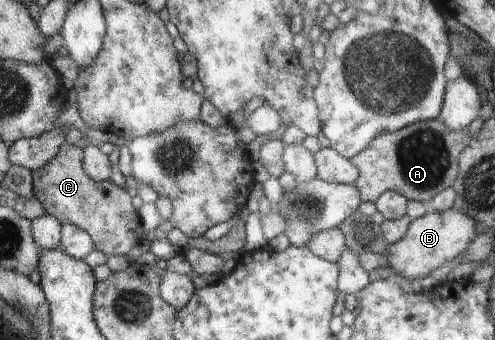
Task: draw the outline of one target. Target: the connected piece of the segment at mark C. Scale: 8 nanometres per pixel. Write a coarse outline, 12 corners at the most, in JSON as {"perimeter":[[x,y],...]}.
{"perimeter":[[82,149],[32,173],[32,192],[106,257],[145,238],[127,190],[93,181]]}

